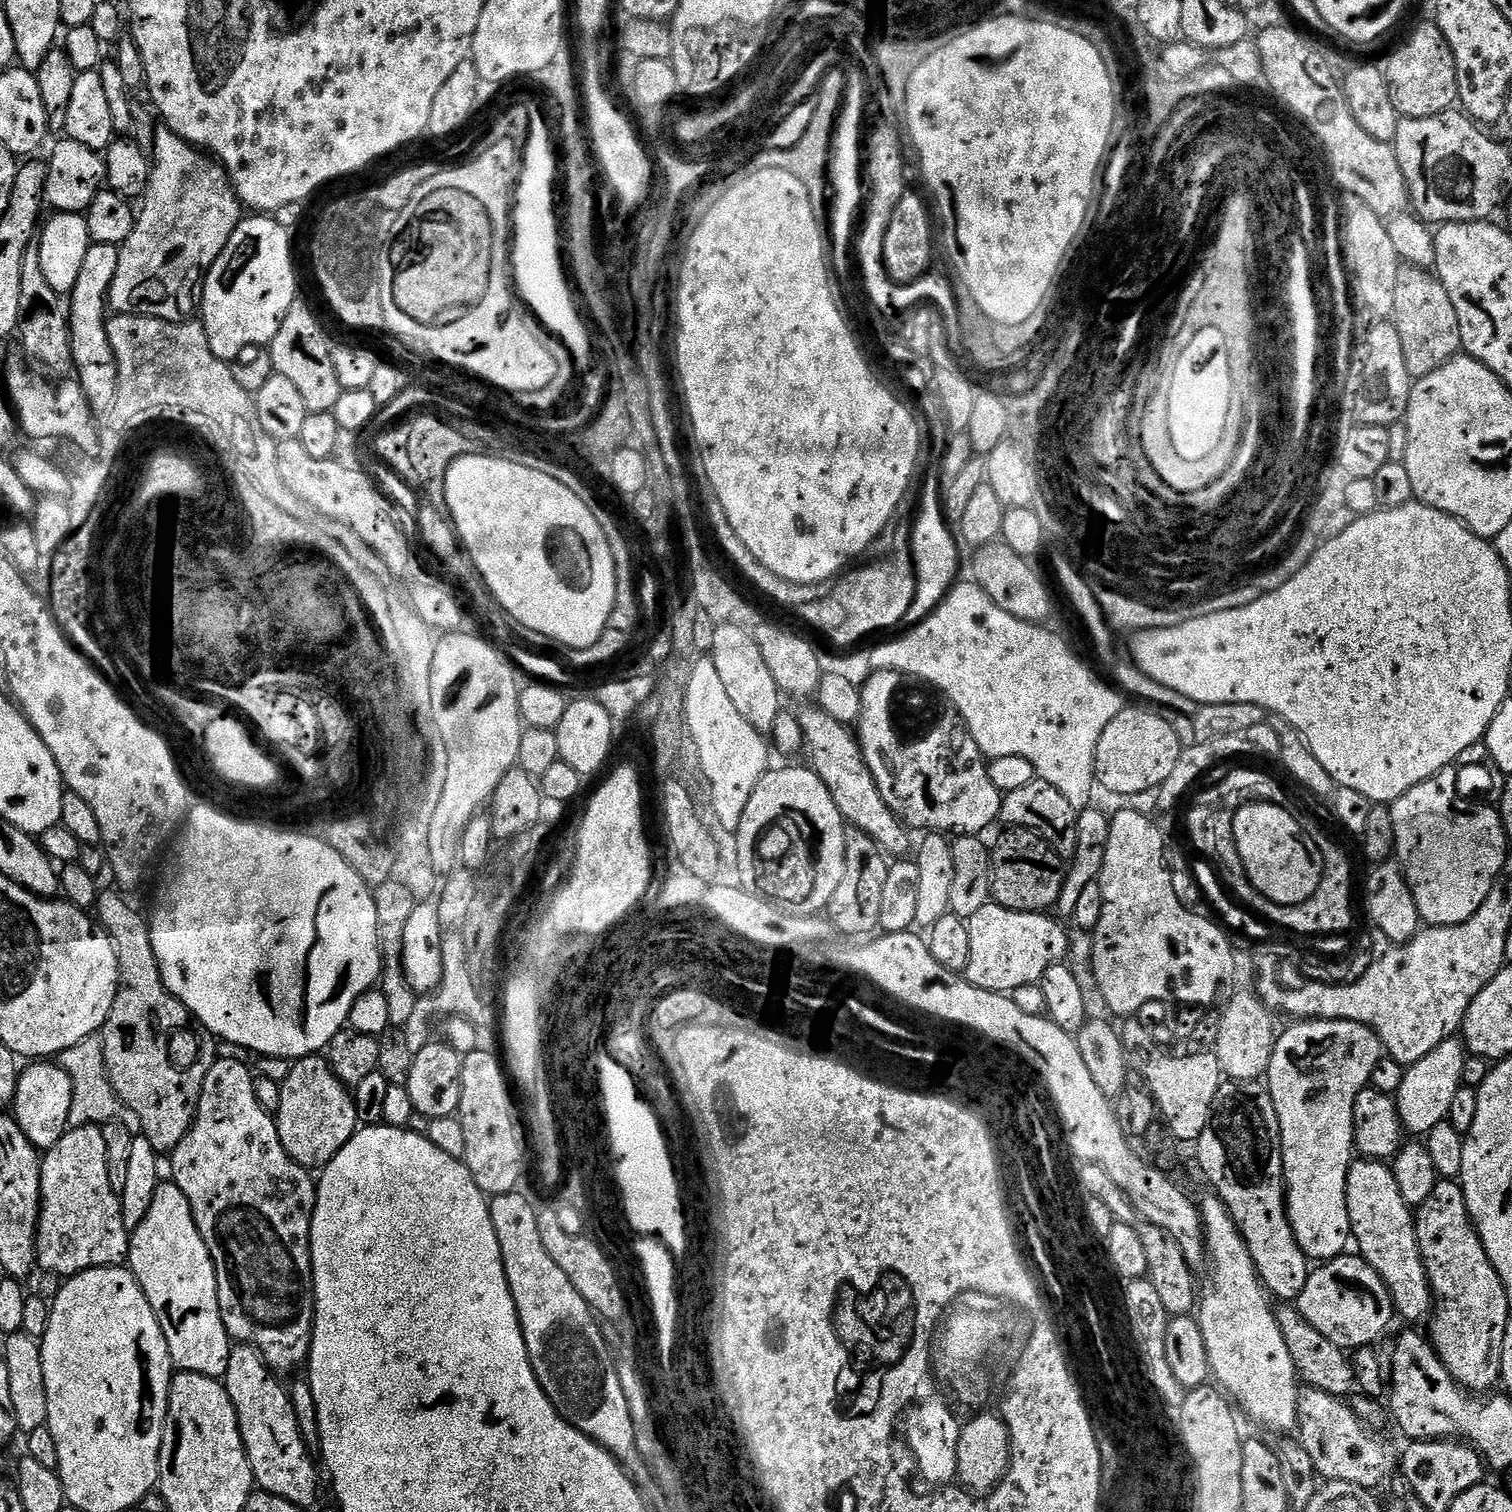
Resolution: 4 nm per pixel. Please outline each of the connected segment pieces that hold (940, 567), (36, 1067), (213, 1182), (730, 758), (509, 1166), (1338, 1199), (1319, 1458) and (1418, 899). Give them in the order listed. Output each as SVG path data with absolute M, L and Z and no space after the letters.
M937 472L927 474L922 486L920 512L916 514L912 528L912 560L916 570L916 592L910 610L906 612L903 623L915 626L931 615L937 605L945 598L957 581L958 548L945 519L942 503L941 477Z
M32 1062L20 1074L16 1099L10 1108L16 1124L26 1134L26 1138L38 1150L53 1148L68 1131L70 1102L72 1101L72 1083L66 1070L56 1062Z
M217 1059L214 1066L210 1066L210 1074L206 1074L200 1105L196 1108L196 1118L192 1121L192 1129L182 1138L182 1142L170 1154L172 1160L171 1183L186 1194L190 1202L190 1210L194 1210L194 1222L210 1250L210 1258L216 1267L218 1278L218 1306L222 1310L222 1322L226 1326L228 1335L236 1344L248 1344L260 1353L260 1357L267 1362L269 1368L277 1377L285 1378L291 1372L305 1367L312 1351L312 1326L316 1323L316 1295L312 1292L312 1215L316 1209L317 1181L309 1169L295 1164L286 1154L282 1142L278 1138L276 1121L273 1113L267 1112L260 1105L256 1097L256 1080L253 1069L242 1060Z
M710 658L697 659L689 674L685 721L690 744L696 747L700 768L712 791L712 811L718 816L722 832L735 834L738 822L742 822L742 810L746 810L746 802L750 802L750 794L754 794L754 786L758 786L764 773L769 771L769 741L758 730L754 730L754 726L750 726L750 722L742 718L742 714L738 714L738 709L726 695L718 669Z
M477 1050L464 1056L462 1066L462 1098L458 1118L466 1133L466 1154L463 1167L470 1170L472 1183L491 1198L521 1187L524 1159L529 1159L530 1145L521 1109L512 1101L510 1080L505 1065L492 1052Z
M1298 1020L1289 1023L1289 1028L1276 1037L1274 1054L1270 1058L1270 1066L1266 1077L1266 1087L1274 1102L1274 1110L1278 1114L1278 1126L1282 1138L1282 1162L1284 1163L1284 1204L1288 1207L1288 1221L1294 1230L1294 1238L1304 1255L1312 1262L1335 1260L1349 1251L1353 1243L1350 1226L1350 1210L1346 1206L1346 1178L1354 1159L1354 1102L1363 1088L1372 1083L1374 1066L1382 1058L1382 1045L1373 1028L1359 1024L1353 1020Z
M1307 1386L1299 1389L1298 1418L1296 1419L1295 1431L1298 1433L1300 1445L1310 1454L1314 1462L1314 1470L1318 1470L1321 1481L1334 1481L1353 1483L1354 1486L1376 1490L1380 1483L1387 1478L1394 1464L1388 1461L1388 1452L1376 1441L1376 1436L1371 1427L1365 1424L1354 1414L1354 1410L1341 1397L1331 1396L1317 1388Z
M1455 767L1443 768L1437 776L1431 776L1426 782L1418 782L1418 786L1406 790L1406 794L1393 800L1390 805L1396 839L1394 856L1404 869L1410 894L1414 894L1414 906L1418 906L1418 914L1425 925L1441 928L1444 924L1461 924L1474 918L1504 871L1504 865L1509 863L1510 837L1504 832L1499 811L1495 807L1487 808L1484 804L1477 808L1471 808L1470 805L1457 792Z

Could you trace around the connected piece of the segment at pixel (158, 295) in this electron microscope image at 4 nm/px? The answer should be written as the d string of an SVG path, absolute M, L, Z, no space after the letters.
M160 126L152 140L152 152L150 148L148 188L142 203L144 205L138 208L134 230L120 248L118 274L108 291L107 303L116 314L153 316L159 320L177 322L193 319L204 298L204 278L222 250L226 250L242 219L242 205L236 199L236 189L232 187L223 164L205 154L195 144L185 142L168 127Z

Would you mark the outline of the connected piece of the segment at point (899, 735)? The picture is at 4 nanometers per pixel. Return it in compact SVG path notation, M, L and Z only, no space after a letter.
M876 670L871 674L873 676L865 684L862 684L860 688L862 710L860 711L860 719L854 725L854 732L860 741L860 749L864 755L866 766L870 770L870 774L874 778L878 790L882 794L886 806L890 806L890 810L898 817L901 824L912 830L915 830L915 828L924 828L923 830L927 830L928 832L951 834L953 837L980 836L984 834L984 831L992 823L995 825L999 821L1002 793L998 790L998 786L994 786L994 782L990 782L986 758L980 753L978 742L974 742L974 738L970 734L966 722L960 717L960 711L948 701L944 693L935 691L930 684L913 682L903 672L881 672Z

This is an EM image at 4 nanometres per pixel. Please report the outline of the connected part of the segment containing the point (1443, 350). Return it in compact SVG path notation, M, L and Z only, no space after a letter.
M1401 267L1398 286L1394 289L1394 310L1391 314L1402 338L1402 354L1406 354L1406 370L1418 381L1426 374L1434 374L1446 362L1461 355L1458 314L1454 314L1454 302L1442 286L1439 276L1426 268Z

